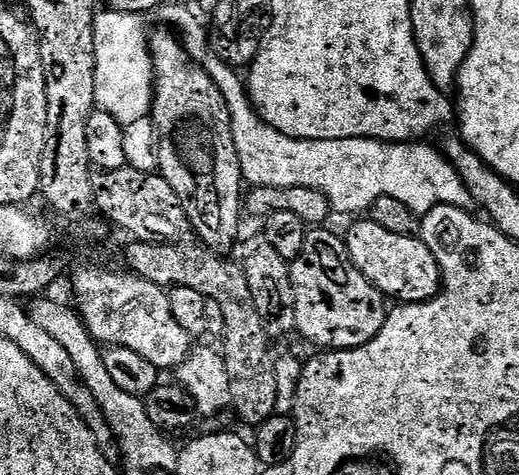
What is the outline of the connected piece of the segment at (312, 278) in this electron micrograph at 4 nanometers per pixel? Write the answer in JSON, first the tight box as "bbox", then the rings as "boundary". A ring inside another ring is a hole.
{"bbox":[290,228,390,349],"boundary":[[[312,228],[307,233],[300,256],[291,261],[290,267],[296,303],[296,332],[304,335],[310,343],[317,344],[320,347],[317,349],[357,348],[370,342],[370,338],[374,338],[378,330],[382,330],[384,319],[390,311],[389,305],[384,305],[386,297],[361,274],[358,266],[354,266],[343,235],[335,236],[324,228]]]}

